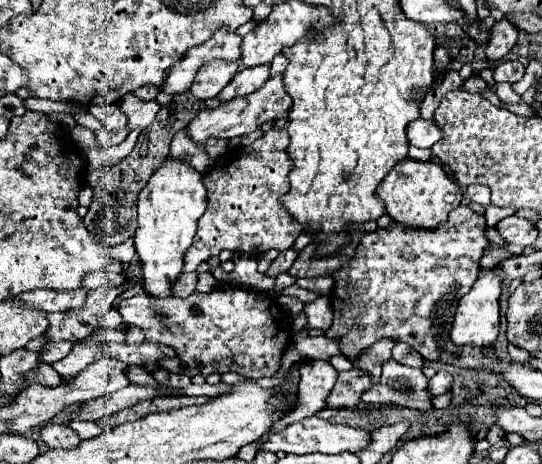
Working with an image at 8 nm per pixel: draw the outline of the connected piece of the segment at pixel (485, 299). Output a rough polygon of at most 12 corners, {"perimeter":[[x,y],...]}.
{"perimeter":[[480,272],[458,300],[456,346],[490,346],[500,330],[502,278]]}

